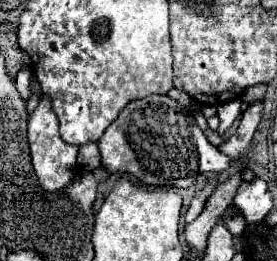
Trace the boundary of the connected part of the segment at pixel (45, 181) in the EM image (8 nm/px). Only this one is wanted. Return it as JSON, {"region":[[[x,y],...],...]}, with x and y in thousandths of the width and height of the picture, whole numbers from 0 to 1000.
{"region":[[[148,372],[134,418],[119,425],[105,456],[105,502],[97,502],[105,563],[112,563],[112,617],[126,640],[126,663],[141,678],[141,701],[162,732],[213,732],[256,701],[256,686],[278,663],[278,556],[249,556],[213,525],[213,479],[206,448],[184,418],[184,387],[170,372]]]}

